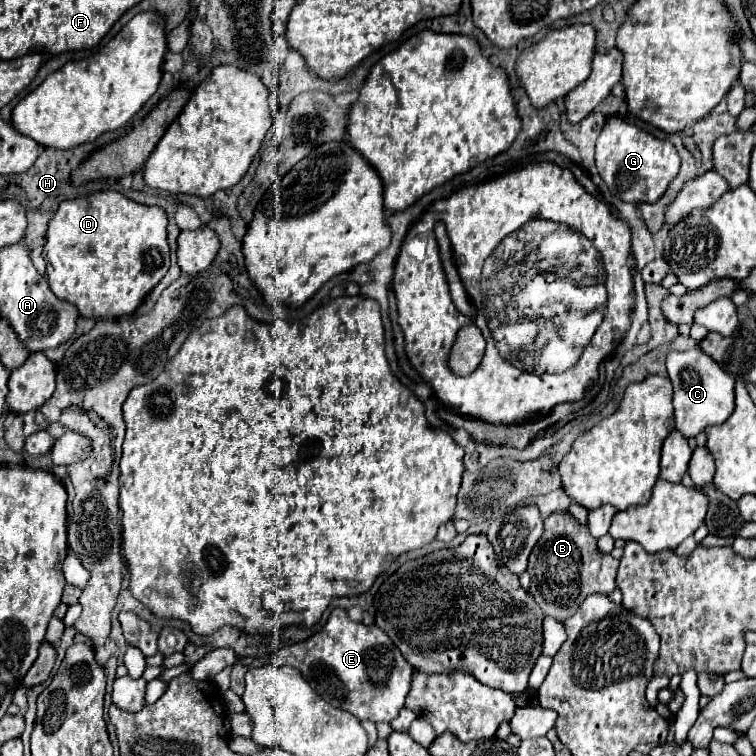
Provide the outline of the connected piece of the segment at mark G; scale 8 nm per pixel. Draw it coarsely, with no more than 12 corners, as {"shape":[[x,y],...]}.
{"shape":[[613,116],[595,162],[623,202],[657,202],[679,154]]}

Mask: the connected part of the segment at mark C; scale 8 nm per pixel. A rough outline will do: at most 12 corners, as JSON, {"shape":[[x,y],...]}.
{"shape":[[699,348],[667,354],[677,430],[735,408],[735,380]]}

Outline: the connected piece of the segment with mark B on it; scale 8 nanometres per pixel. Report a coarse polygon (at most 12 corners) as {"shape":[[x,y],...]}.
{"shape":[[553,512],[529,556],[529,592],[565,622],[617,588],[617,560]]}

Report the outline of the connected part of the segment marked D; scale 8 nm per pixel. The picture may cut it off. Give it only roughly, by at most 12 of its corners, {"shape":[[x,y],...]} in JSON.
{"shape":[[115,190],[63,200],[53,294],[133,314],[169,270],[165,210]]}

